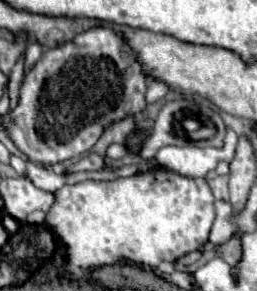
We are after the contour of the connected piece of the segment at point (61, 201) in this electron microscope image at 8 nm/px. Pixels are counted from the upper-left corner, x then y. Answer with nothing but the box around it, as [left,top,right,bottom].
[46,168,214,274]

